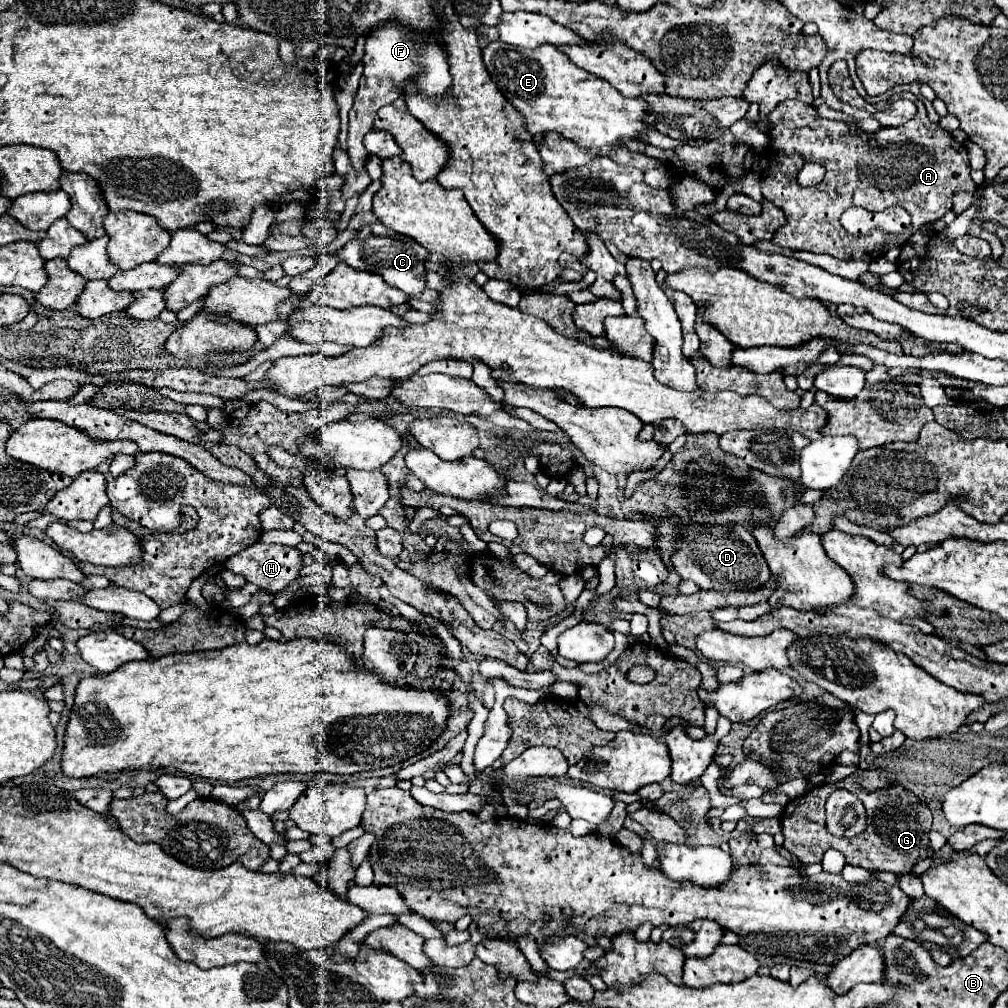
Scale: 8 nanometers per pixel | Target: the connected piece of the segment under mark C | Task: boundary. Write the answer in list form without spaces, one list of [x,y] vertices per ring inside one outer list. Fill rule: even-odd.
[[[373,223],[373,225],[363,225],[359,229],[359,237],[349,241],[343,249],[337,251],[339,259],[343,259],[347,265],[359,271],[371,271],[377,273],[385,279],[387,285],[401,289],[403,293],[411,297],[419,297],[427,283],[425,283],[425,261],[429,259],[429,251],[419,245],[417,241],[401,235],[389,235],[387,227],[383,223]]]

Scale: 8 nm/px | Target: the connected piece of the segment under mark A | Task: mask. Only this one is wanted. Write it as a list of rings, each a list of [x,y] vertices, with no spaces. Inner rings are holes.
[[[791,99],[791,101],[781,103],[775,111],[767,115],[767,127],[769,127],[769,137],[771,137],[769,151],[767,151],[769,167],[761,173],[761,193],[765,199],[773,201],[787,215],[787,225],[779,227],[771,239],[779,247],[803,249],[803,251],[813,251],[813,253],[829,253],[839,259],[853,259],[851,249],[849,249],[849,257],[847,253],[845,257],[841,253],[843,229],[841,229],[839,217],[847,207],[861,205],[869,211],[883,211],[891,205],[905,207],[911,213],[911,227],[902,234],[906,243],[909,237],[919,231],[923,225],[935,219],[941,219],[945,213],[951,211],[955,193],[959,191],[973,193],[977,189],[977,185],[971,179],[971,167],[969,167],[965,149],[955,149],[963,145],[959,145],[951,133],[931,123],[927,113],[919,111],[919,107],[917,107],[917,115],[905,125],[883,127],[877,133],[863,133],[863,131],[853,133],[845,123],[821,119],[815,107],[799,103],[797,99],[795,101]],[[871,147],[877,147],[877,153],[869,153]],[[811,161],[821,163],[827,169],[827,173],[821,183],[803,187],[797,183],[797,173],[805,163],[811,163]]]

